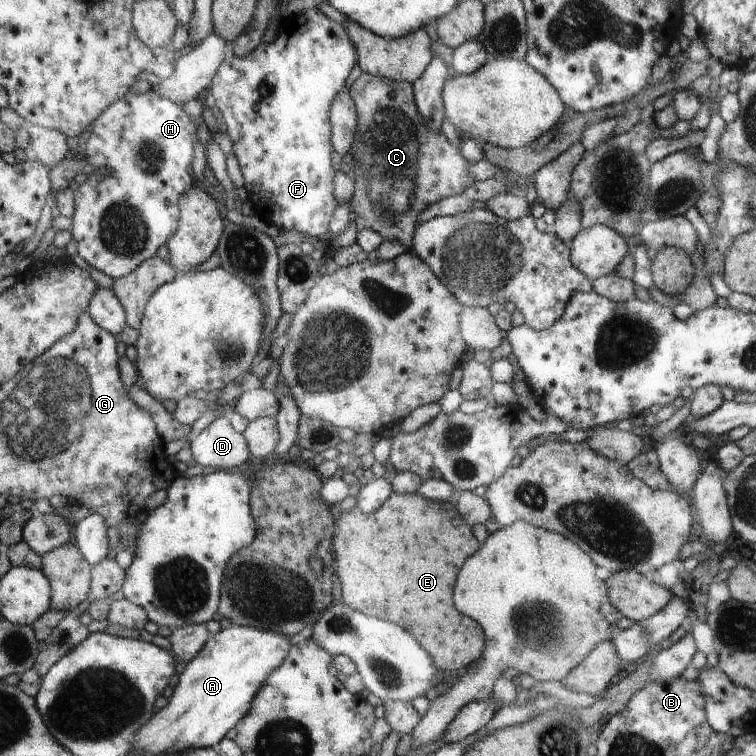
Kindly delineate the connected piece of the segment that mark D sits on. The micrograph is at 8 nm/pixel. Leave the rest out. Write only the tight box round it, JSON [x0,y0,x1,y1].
[190,416,248,470]

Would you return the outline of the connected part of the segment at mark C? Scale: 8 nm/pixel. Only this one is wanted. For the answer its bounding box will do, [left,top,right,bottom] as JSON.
[349,72,475,251]

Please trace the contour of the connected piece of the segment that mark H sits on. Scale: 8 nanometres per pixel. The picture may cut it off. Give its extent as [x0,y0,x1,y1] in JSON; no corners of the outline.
[72,90,199,279]

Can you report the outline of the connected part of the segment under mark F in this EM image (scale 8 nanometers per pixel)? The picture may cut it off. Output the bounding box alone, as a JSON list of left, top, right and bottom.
[210,8,357,241]

